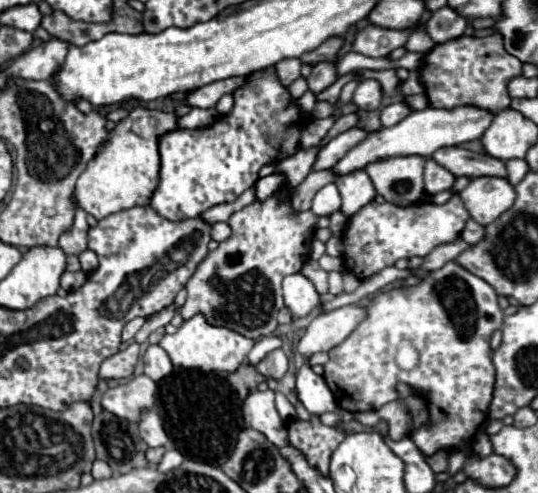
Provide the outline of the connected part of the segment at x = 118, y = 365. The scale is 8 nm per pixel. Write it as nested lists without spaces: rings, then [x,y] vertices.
[[[132,341],[126,349],[104,359],[104,363],[100,365],[100,377],[102,379],[106,379],[106,377],[110,377],[110,379],[130,377],[134,373],[136,363],[138,363],[138,355],[140,355],[140,345],[136,341]]]

